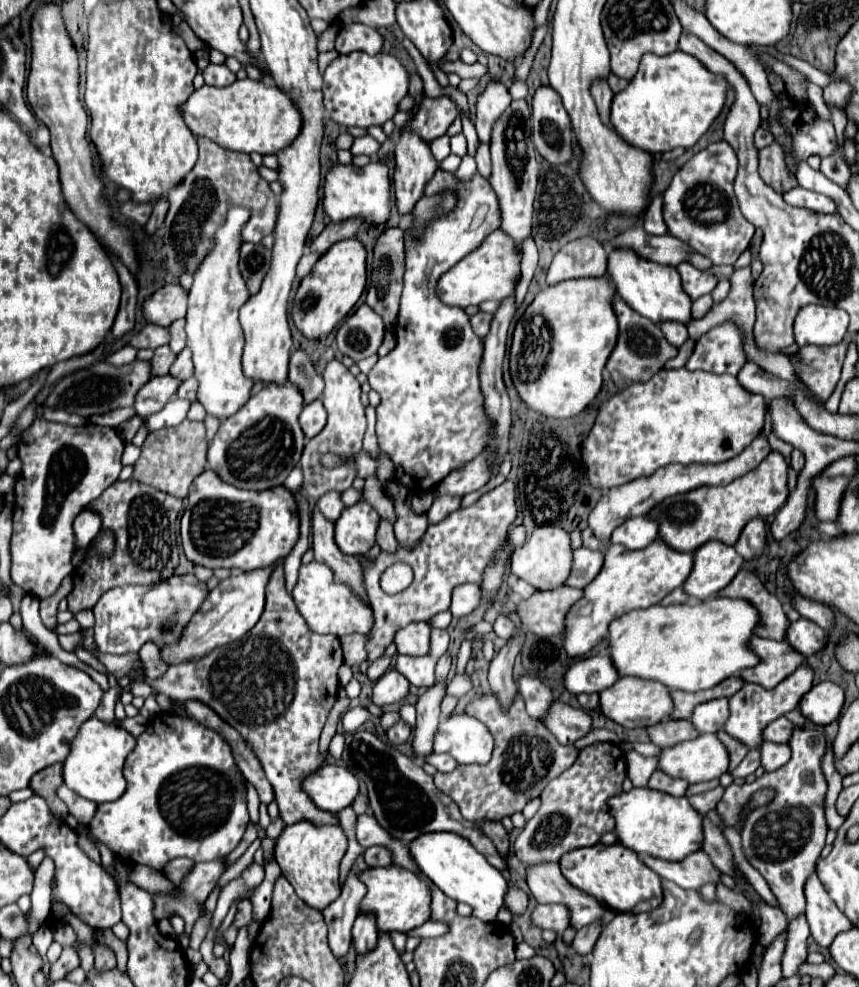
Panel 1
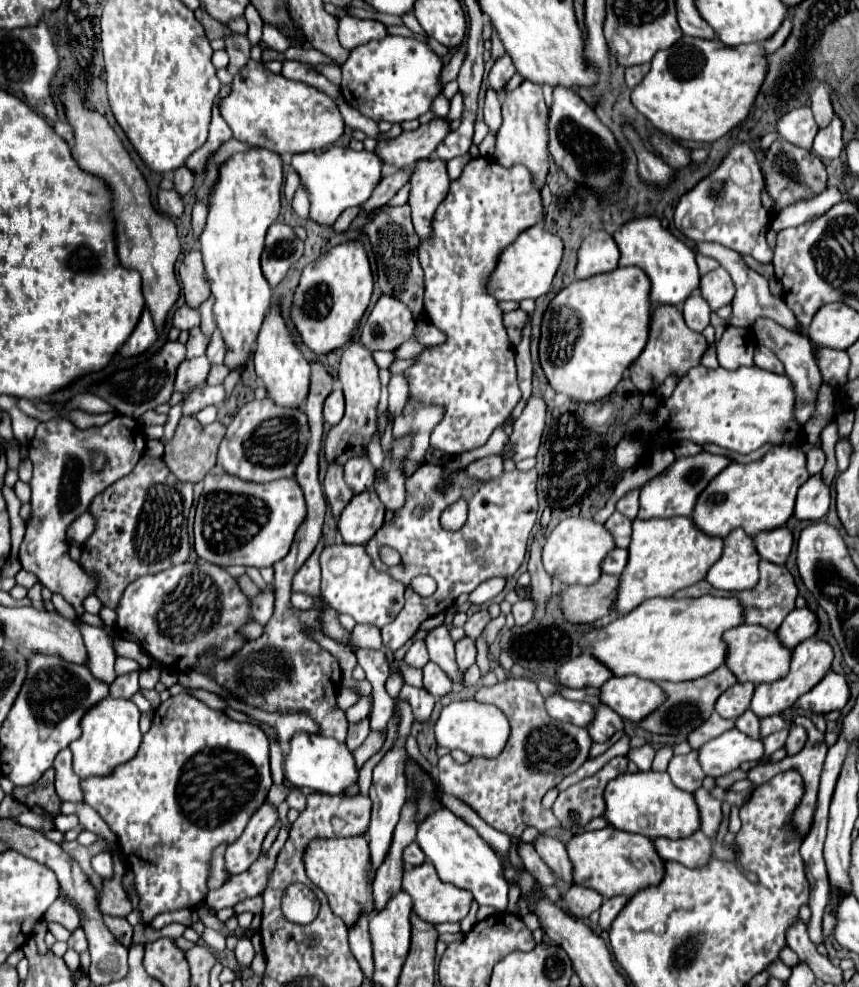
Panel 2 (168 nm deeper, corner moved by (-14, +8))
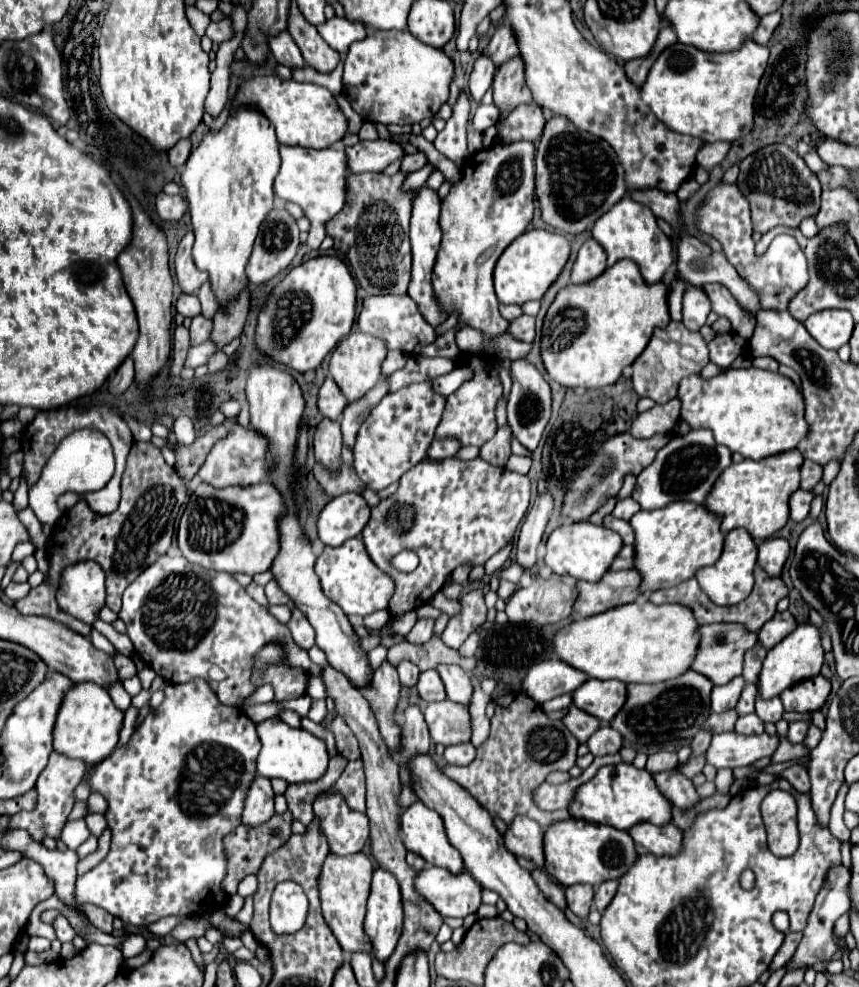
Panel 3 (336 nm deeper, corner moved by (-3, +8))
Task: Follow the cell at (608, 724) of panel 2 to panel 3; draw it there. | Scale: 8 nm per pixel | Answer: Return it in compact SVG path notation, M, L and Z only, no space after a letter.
M605 723L587 739L587 747L595 757L601 757L607 753L617 753L621 749L621 741L621 733Z

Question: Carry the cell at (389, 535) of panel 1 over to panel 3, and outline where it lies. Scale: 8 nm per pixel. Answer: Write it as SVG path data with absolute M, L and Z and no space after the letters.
M429 381L413 383L397 393L385 395L385 399L381 399L381 403L371 411L369 419L357 433L353 457L359 479L373 491L383 491L389 487L389 483L399 481L405 471L425 457L425 451L433 441L437 421L441 421L443 407L445 399L431 391Z

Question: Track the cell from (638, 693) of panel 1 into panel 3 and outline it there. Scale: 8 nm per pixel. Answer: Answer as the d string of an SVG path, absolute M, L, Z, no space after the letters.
M587 679L579 689L573 691L573 703L597 717L601 723L611 723L625 705L625 699L627 685L617 679Z

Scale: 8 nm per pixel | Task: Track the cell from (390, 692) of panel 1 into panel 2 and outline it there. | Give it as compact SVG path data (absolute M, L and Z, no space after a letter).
M416 639L416 641L412 643L412 647L408 649L408 653L406 653L404 659L406 659L408 665L412 665L412 667L424 667L424 665L428 663L428 649L424 647L424 639Z

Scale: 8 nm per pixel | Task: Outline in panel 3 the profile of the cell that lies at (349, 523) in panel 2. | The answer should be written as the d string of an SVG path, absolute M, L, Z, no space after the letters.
M345 493L333 497L319 515L319 539L325 545L339 547L345 539L357 537L371 515L369 505L359 493Z

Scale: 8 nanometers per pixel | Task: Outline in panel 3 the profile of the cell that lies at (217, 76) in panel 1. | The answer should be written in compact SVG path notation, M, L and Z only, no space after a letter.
M225 17L225 19L221 19L221 21L217 21L217 23L209 23L209 27L207 27L207 31L205 31L205 35L213 41L213 43L223 43L223 41L227 41L227 39L231 39L233 35L235 35L235 29L233 29L233 21L229 19L229 17Z

